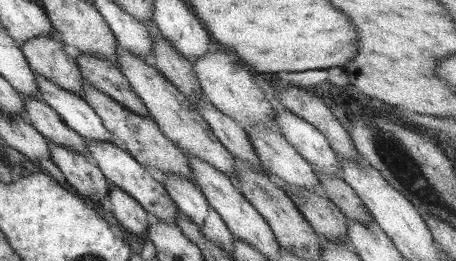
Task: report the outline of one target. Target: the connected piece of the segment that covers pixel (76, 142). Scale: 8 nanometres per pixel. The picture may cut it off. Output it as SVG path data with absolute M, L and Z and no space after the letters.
M29 96L22 98L24 121L32 124L48 140L66 146L66 148L84 155L84 157L88 156L89 162L92 162L88 150L86 150L88 147L86 146L86 139L64 124L60 115L52 107L42 100L37 100L37 98L29 98Z

